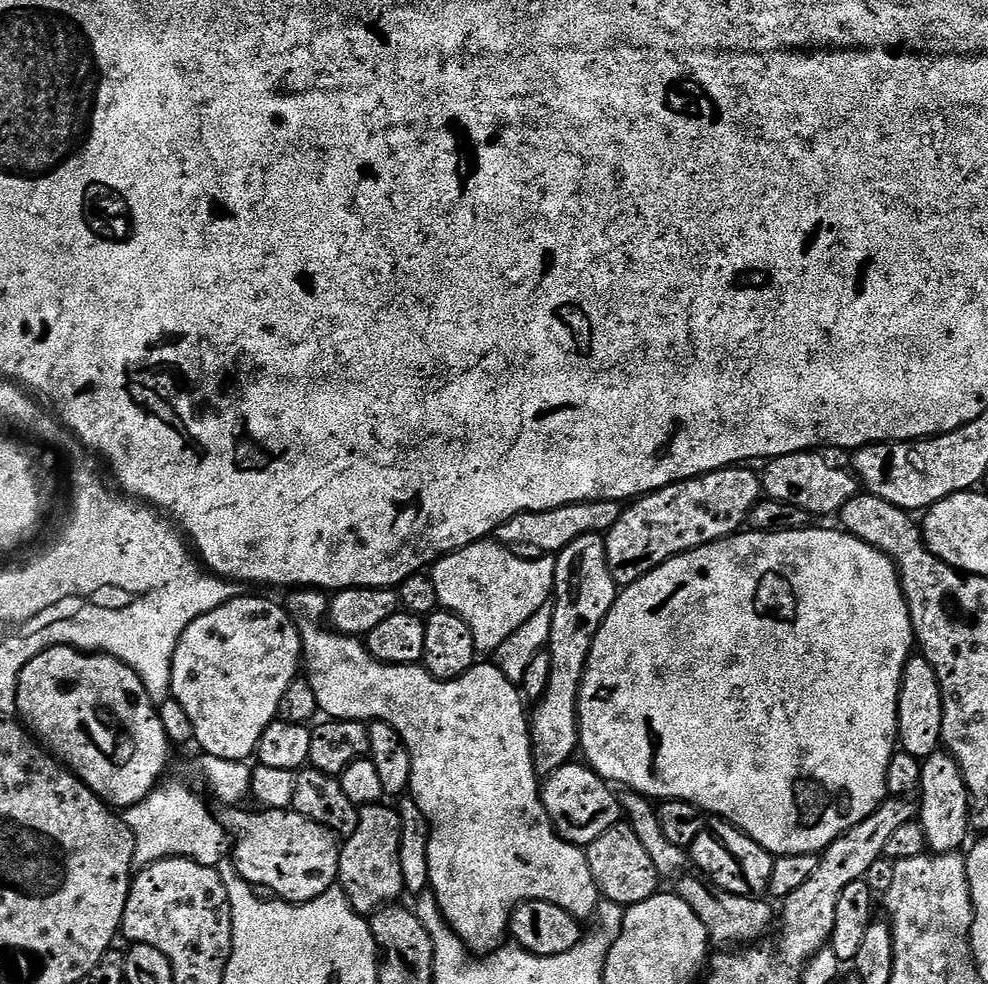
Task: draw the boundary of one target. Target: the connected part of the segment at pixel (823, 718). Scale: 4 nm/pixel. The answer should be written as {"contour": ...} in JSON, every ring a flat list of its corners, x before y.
{"contour":[[809,526,802,530,790,530,789,532,754,532,751,530,741,530,734,536,727,536,724,540,719,540,713,544,707,544,701,548,690,550,681,556,670,558,662,566,650,570,638,582,627,585,617,595,614,606,610,614,602,622,598,634,594,638,594,646,590,646,590,654,586,662,584,680,580,684,580,699,578,701,578,711,580,714,580,747,579,751,584,752,583,759,589,768,595,770,598,775,607,780,613,786,619,786,624,790,641,792,653,802,663,802,665,800,681,800,690,802,695,808,712,818,726,820,733,824,735,828,745,832,754,842,762,845,773,857,789,856,790,854,817,854,823,853,825,848,831,846,834,841,846,830,858,826,878,806,889,799,888,787,886,786,886,774,890,770,892,756,898,751,898,737,896,727,898,726,898,698,900,697,900,683,904,667,908,657,914,652,914,633,912,630,912,619,908,603,904,597,904,591,900,585,900,574,894,563,893,557,887,556,884,552,879,552,874,546,854,538,848,532,832,528,816,528]]}

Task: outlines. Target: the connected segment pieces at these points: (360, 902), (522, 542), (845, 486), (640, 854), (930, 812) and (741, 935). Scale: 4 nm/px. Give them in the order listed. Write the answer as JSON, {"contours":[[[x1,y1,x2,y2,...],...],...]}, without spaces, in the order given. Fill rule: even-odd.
{"contours":[[[387,803,366,804,360,808,358,826,354,834,350,834,340,845,340,875,338,887,346,894,350,906,361,916,371,917,380,908,395,905,399,896,405,895,402,882,402,858,400,857,400,843,402,842,402,826,400,814,395,807,387,808]],[[587,500,577,504,558,506,550,510,542,510,541,512,523,512,500,525,496,529,494,536,505,548,513,550,533,548,533,553,536,554,559,554,566,546,570,546,570,542,574,542,574,538,582,538,586,534,607,534,614,526,614,522,618,522,621,511,621,505,615,500]],[[809,450,807,452,795,452,785,456,771,457,763,465,763,468,765,467,764,472,759,473,763,495,769,500,777,500,783,504,798,506,798,510,806,510,814,518,820,518,820,516,835,517,842,510,842,506,846,506,846,502,850,502,850,498,858,495,862,485,847,467,844,467,845,469,839,468,838,465,831,464,824,456,827,455,816,450]],[[626,822,618,823,606,830,602,838,594,838,594,842,587,845,586,855,596,889,605,900,631,906,638,902,646,902,646,898,656,895,661,887,662,878,650,859,650,854,646,854,642,842,638,842,634,830]],[[946,750,929,756,920,766,920,790,918,793,918,819,927,847,933,853,959,853,964,839,970,833,972,802,968,798,968,787,958,762]],[[685,874,679,877,675,881,674,892,682,898,682,902,686,902,686,906,690,906,690,910,694,910,694,914,698,914,713,945,748,946,764,938,759,936,766,935,771,924,773,927,774,912,772,916,772,908,767,904,767,899,730,894,730,890,722,890,722,886,718,886,713,880,700,874,695,875]]]}

